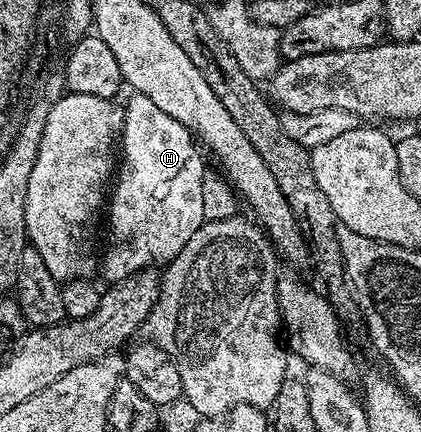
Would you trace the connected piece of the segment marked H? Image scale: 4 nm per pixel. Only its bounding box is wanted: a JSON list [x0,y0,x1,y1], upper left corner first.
[98,94,206,282]

